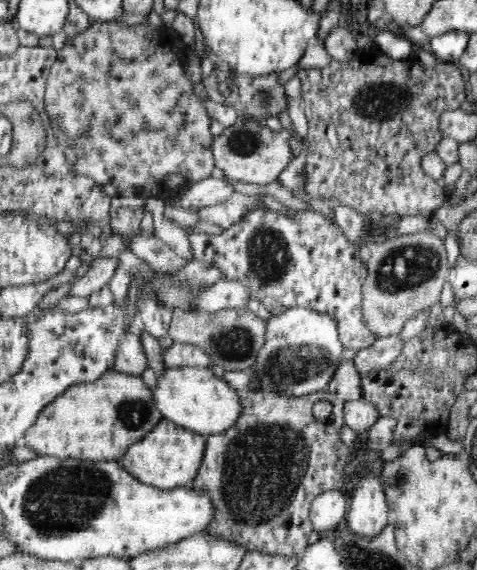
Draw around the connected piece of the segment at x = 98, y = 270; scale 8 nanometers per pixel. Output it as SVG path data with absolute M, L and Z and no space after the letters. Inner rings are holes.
M95 257L87 274L77 279L71 286L70 296L81 296L89 299L93 292L97 292L110 282L113 273L118 267L118 260L105 260L103 257Z

